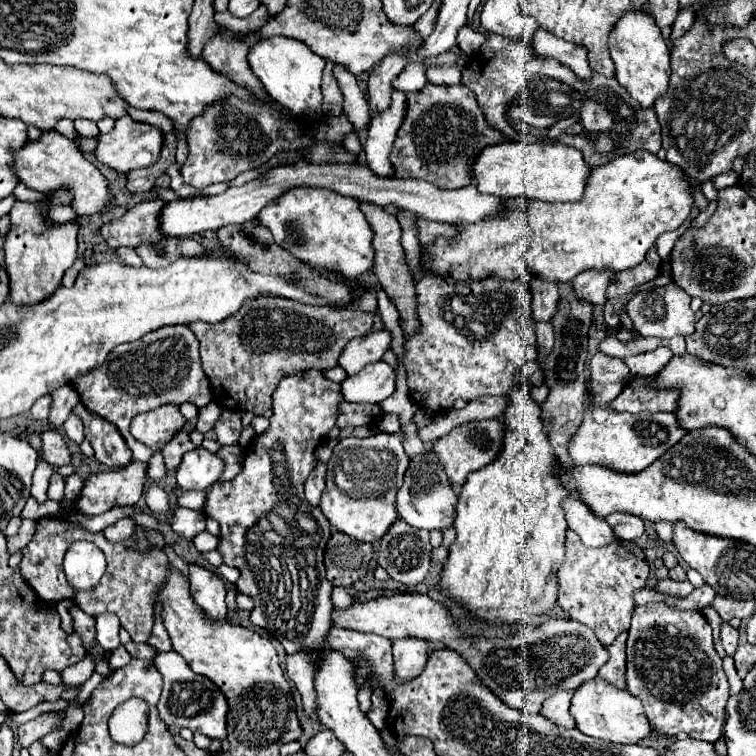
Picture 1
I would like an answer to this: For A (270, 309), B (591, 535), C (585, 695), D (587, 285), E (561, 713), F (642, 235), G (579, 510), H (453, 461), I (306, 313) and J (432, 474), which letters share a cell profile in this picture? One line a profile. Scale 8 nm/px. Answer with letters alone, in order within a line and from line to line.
A I
B G
C
D
E
F
H
J

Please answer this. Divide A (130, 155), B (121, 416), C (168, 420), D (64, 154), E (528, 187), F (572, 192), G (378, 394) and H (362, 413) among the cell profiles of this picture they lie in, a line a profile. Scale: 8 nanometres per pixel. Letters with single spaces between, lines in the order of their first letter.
A
B
C
D
E F
G
H

